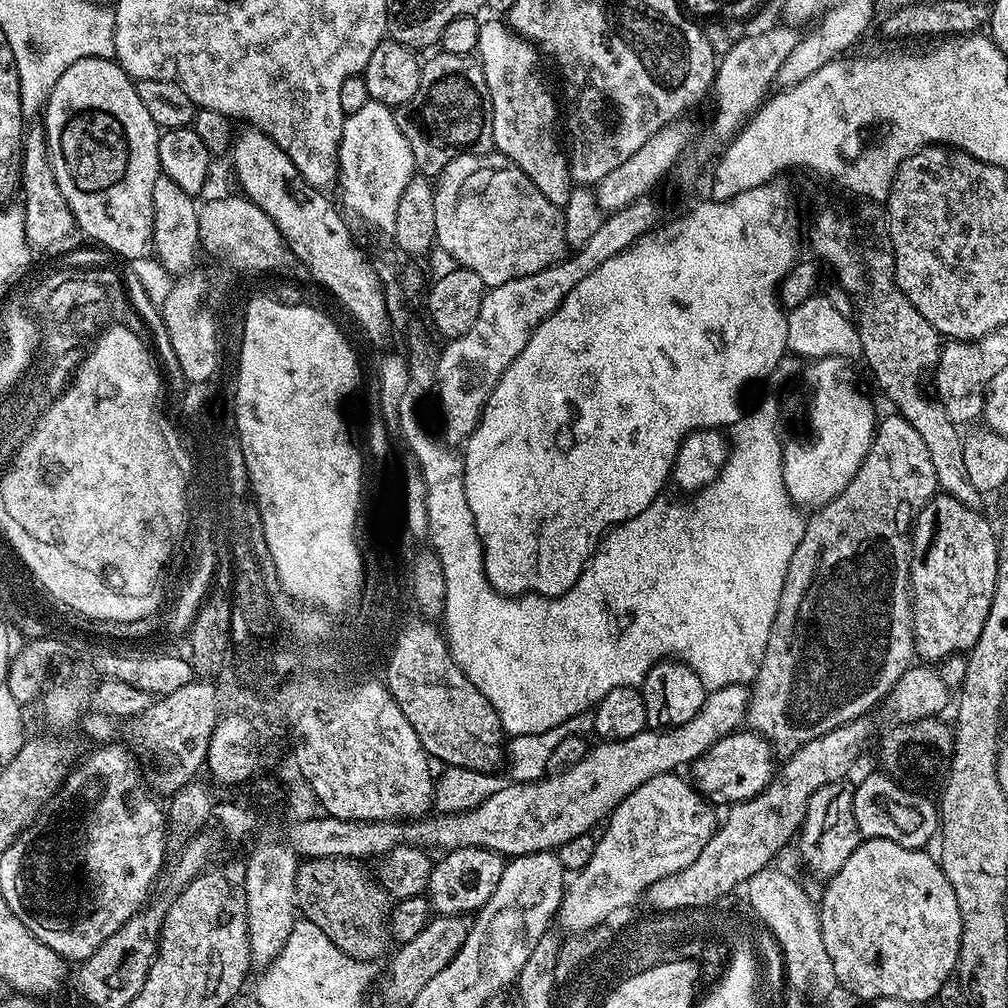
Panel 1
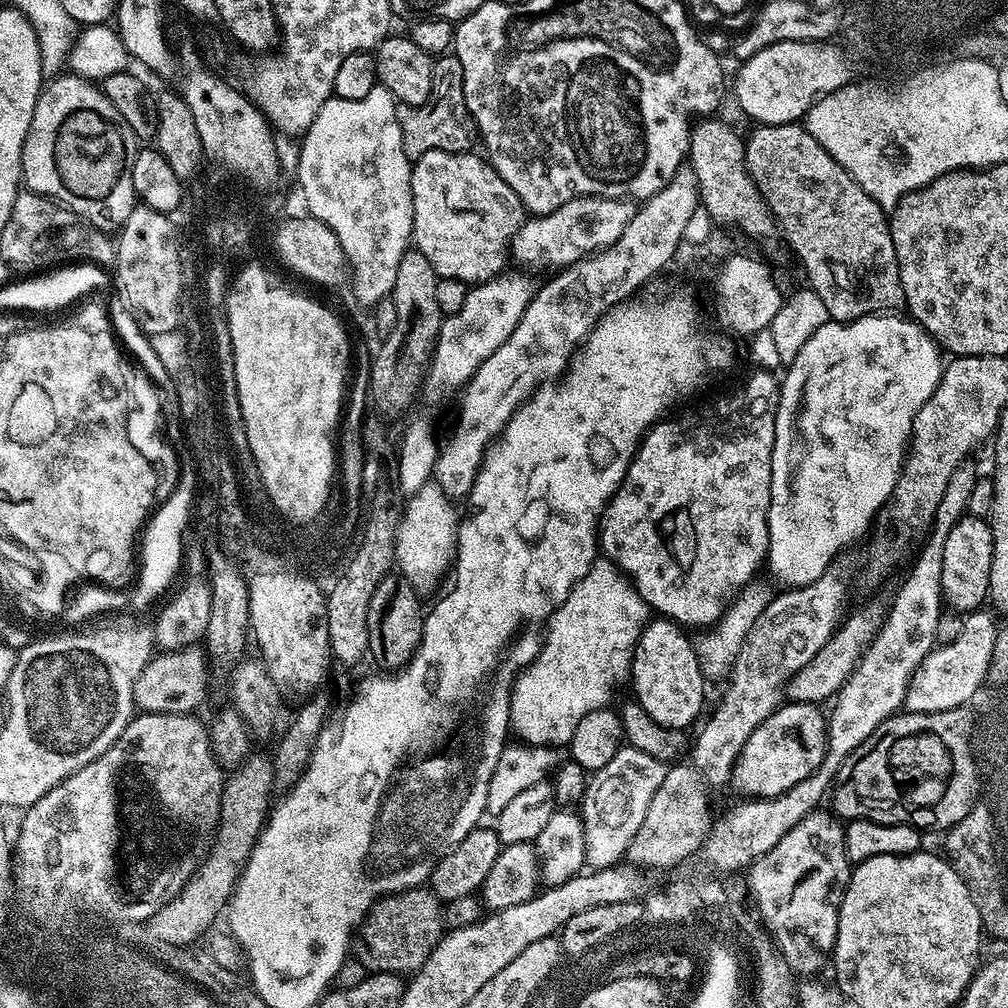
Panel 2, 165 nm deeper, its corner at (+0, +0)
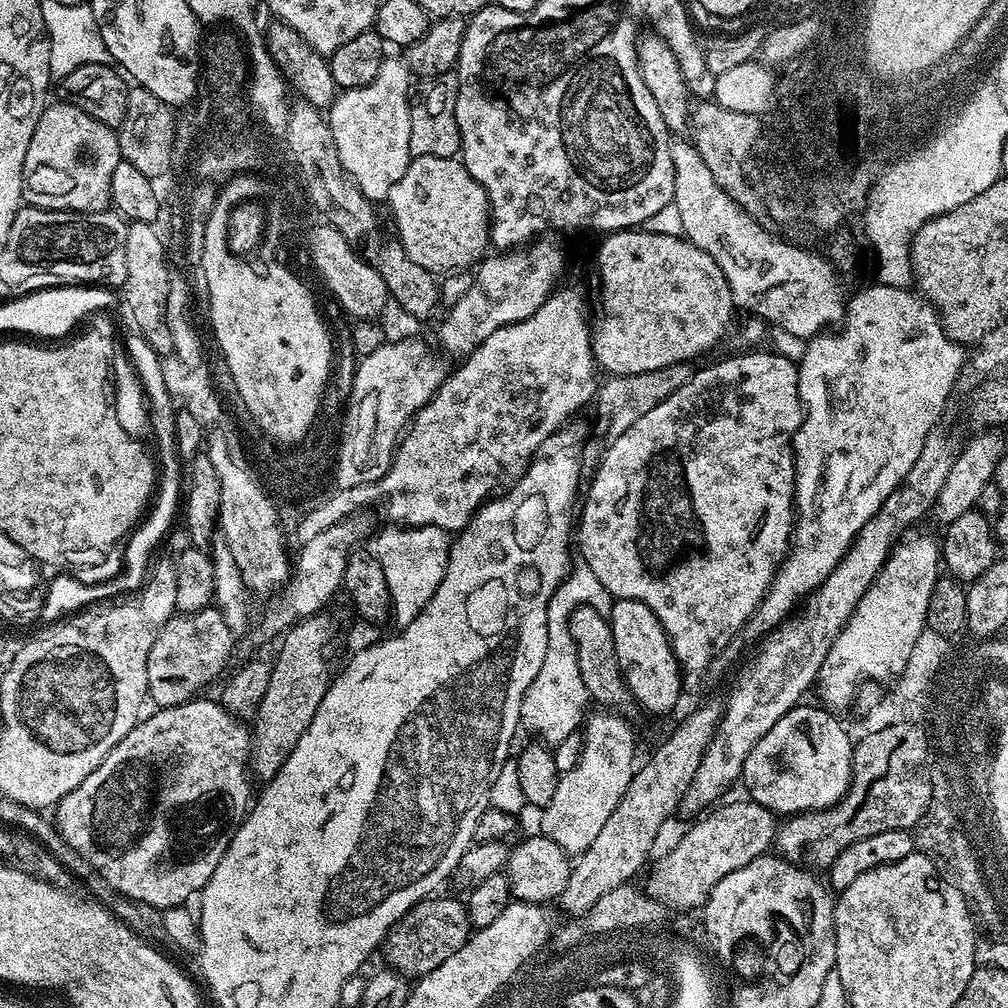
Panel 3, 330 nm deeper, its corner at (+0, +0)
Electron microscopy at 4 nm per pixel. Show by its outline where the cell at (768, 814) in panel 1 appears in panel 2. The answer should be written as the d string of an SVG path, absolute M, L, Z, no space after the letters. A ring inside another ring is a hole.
M977 610L964 616L964 625L954 642L933 648L909 678L903 707L909 712L945 713L960 707L985 685L988 667L994 654L998 631L997 617L991 611Z

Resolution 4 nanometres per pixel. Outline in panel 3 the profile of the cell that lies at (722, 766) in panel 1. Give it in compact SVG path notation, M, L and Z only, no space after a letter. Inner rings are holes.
M806 703L790 709L766 734L762 734L744 762L742 784L744 782L744 788L748 791L745 793L755 804L784 818L801 812L819 812L822 808L834 807L844 797L852 781L854 740L848 737L847 730L836 721L839 719L829 709L823 706L811 708Z

